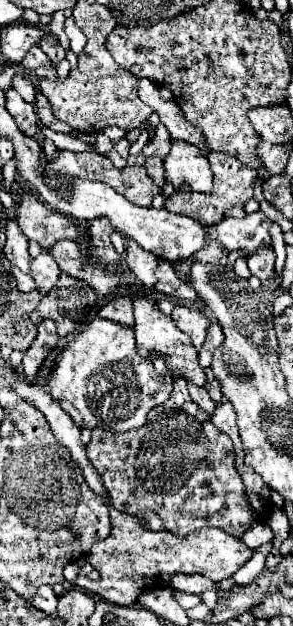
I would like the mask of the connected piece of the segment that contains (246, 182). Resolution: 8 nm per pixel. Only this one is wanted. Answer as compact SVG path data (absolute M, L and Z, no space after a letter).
M211 152L209 156L211 162L211 170L213 170L213 192L211 194L201 194L201 196L191 196L191 194L183 194L183 192L173 192L171 196L165 198L165 208L173 214L183 214L183 216L191 216L197 222L201 222L203 226L211 226L215 222L221 222L223 218L245 218L245 202L253 196L253 184L257 180L257 170L251 170L247 166L243 166L237 158L231 158L223 152Z

